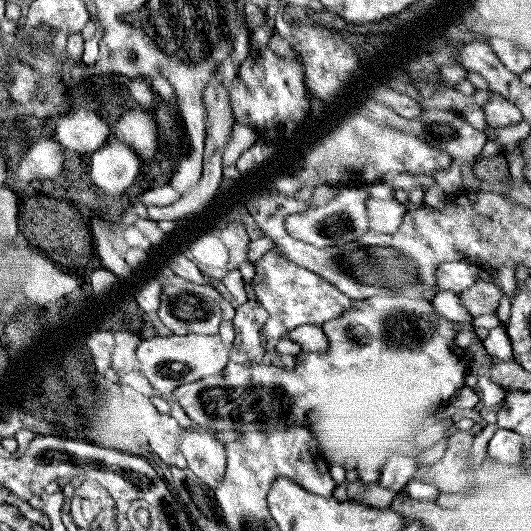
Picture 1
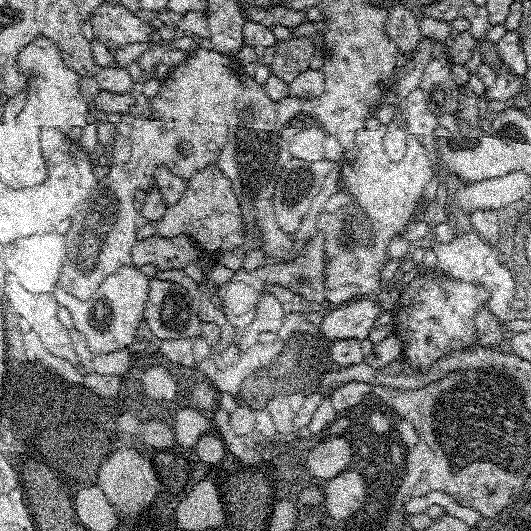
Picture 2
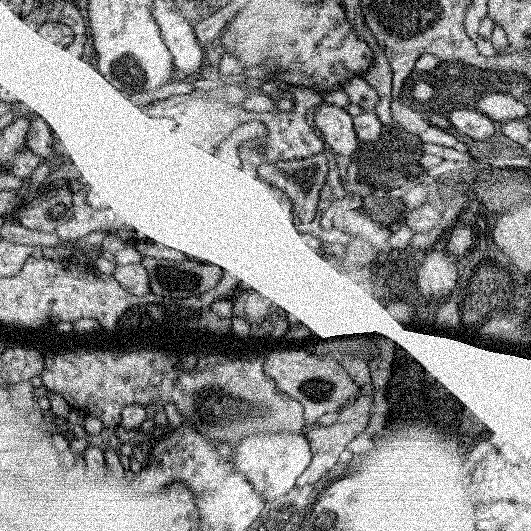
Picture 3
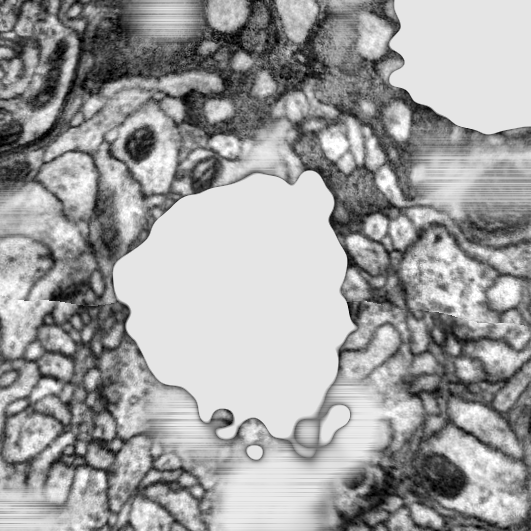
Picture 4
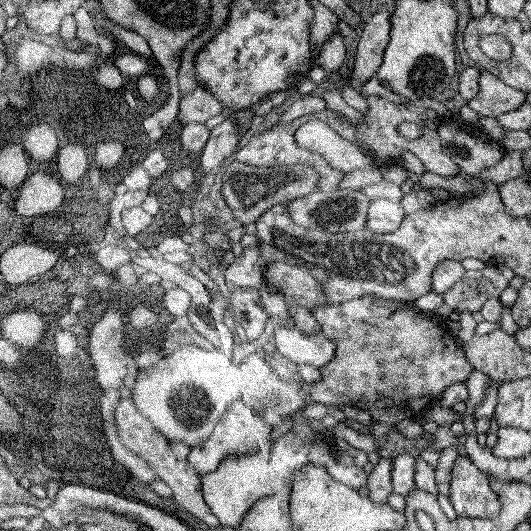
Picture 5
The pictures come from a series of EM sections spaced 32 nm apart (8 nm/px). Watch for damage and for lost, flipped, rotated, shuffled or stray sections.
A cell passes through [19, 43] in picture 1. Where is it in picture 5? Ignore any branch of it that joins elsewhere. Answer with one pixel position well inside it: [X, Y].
[45, 16]

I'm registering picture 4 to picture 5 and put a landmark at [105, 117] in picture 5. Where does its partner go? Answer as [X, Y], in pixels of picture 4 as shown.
[429, 119]

